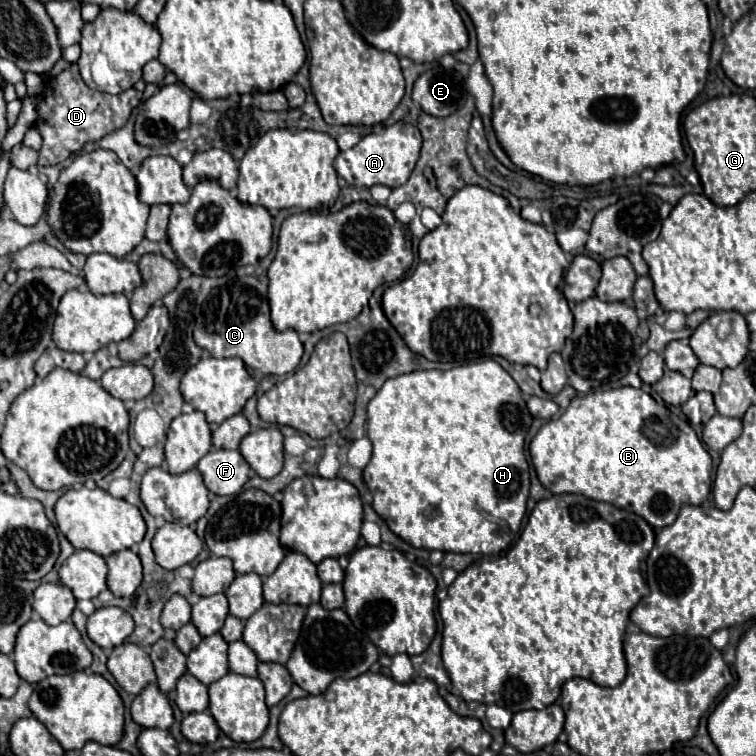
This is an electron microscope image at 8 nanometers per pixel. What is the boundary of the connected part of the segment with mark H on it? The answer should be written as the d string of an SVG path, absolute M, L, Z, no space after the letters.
M484 360L476 364L456 366L450 370L420 370L402 374L396 378L390 378L384 382L384 386L376 392L376 396L368 404L368 438L374 446L372 458L368 466L364 468L364 480L368 484L368 490L372 492L372 508L378 516L384 518L388 528L400 536L404 542L412 544L414 548L426 548L426 550L442 550L442 552L460 552L460 554L486 554L494 556L510 548L512 540L520 532L522 518L526 514L526 500L528 500L528 488L530 488L530 474L528 474L528 462L524 456L524 438L532 424L532 416L526 408L526 402L522 398L520 388L512 380L512 376L494 360Z

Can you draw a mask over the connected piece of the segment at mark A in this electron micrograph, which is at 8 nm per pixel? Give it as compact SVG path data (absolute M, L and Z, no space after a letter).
M396 122L378 134L364 136L354 148L346 150L344 156L350 164L356 186L364 186L364 188L370 188L374 184L384 184L388 188L402 186L410 178L410 172L420 156L422 138L418 136L420 136L420 130L414 124Z

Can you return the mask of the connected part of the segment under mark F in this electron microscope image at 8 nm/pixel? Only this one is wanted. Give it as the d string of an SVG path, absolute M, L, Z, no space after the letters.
M210 450L198 460L196 468L200 470L206 488L218 496L238 494L250 474L250 466L238 450Z

